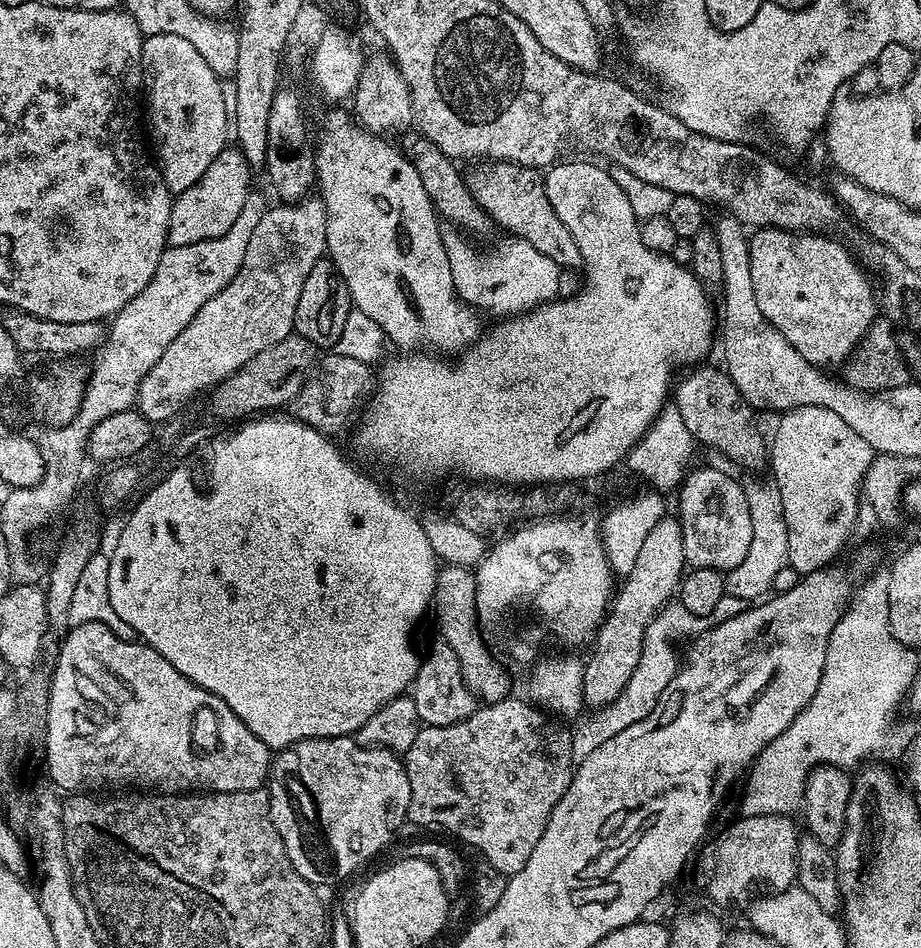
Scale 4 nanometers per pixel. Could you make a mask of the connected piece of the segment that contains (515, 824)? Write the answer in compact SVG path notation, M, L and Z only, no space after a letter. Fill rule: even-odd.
M505 698L499 700L497 704L485 703L483 706L477 707L475 712L465 720L454 725L421 727L418 738L414 738L410 750L403 753L402 756L402 763L410 782L408 820L411 823L421 824L424 828L441 828L442 831L449 832L450 835L457 836L460 840L465 840L470 847L477 848L488 859L487 867L493 873L499 873L505 878L511 878L518 870L522 870L522 866L526 866L530 854L534 854L534 846L538 846L538 838L542 838L544 828L548 824L548 819L557 801L562 798L562 794L566 794L574 771L573 733L563 732L558 725L551 724L538 709L531 708L526 701L512 699Z

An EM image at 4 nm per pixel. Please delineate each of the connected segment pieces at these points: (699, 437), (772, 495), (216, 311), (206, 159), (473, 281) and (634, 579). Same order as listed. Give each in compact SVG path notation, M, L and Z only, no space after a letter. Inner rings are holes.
M701 367L697 376L692 376L680 389L675 389L674 407L680 412L687 430L697 445L705 444L721 452L736 464L760 464L766 460L766 436L756 425L757 413L744 395L734 386L727 371Z
M745 483L743 490L748 499L753 538L741 564L729 571L725 577L727 595L741 601L752 598L756 600L769 593L778 572L790 564L788 551L794 547L793 538L788 532L788 519L784 513L784 502L780 497L779 487L772 485L771 488L768 484Z
M319 198L299 200L296 204L281 203L280 208L269 207L264 217L254 226L254 234L250 234L250 242L246 245L246 258L238 270L236 277L162 350L162 358L154 362L154 366L142 378L140 389L136 395L135 407L145 419L151 422L168 422L172 416L191 396L199 392L207 393L216 385L223 383L227 376L233 376L238 369L254 354L262 354L275 343L282 342L294 332L294 310L298 310L298 294L302 294L302 282L306 282L306 274L314 270L314 266L325 255L328 247L326 226L328 215L324 213L324 202Z
M178 34L144 36L142 66L146 100L152 103L158 167L168 191L179 194L199 184L202 174L226 147L224 139L230 136L230 114L224 105L226 92L220 89L221 77L206 66L206 58Z
M452 228L452 244L460 248L460 272L456 272L456 264L450 264L451 280L456 295L469 306L489 308L494 315L500 316L496 318L504 318L519 310L551 303L559 295L562 270L552 258L547 258L525 240L510 240L510 243L481 257L472 250L470 242Z
M665 518L654 526L654 530L646 536L646 542L642 544L642 550L638 552L635 566L627 573L622 592L619 594L614 608L607 613L596 634L596 650L590 660L583 665L583 692L587 707L598 706L604 708L616 700L618 694L630 680L630 675L634 672L634 666L641 658L641 650L644 649L644 638L649 628L655 623L665 606L673 599L680 581L683 579L686 563L683 554L683 527L679 519L671 520Z

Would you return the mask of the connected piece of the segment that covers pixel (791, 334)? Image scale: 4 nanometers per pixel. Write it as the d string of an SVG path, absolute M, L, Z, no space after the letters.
M766 228L751 237L750 270L754 278L754 294L762 314L811 364L840 364L857 351L864 337L877 323L876 296L872 284L860 264L836 240L827 240L824 234L797 234L779 228Z

